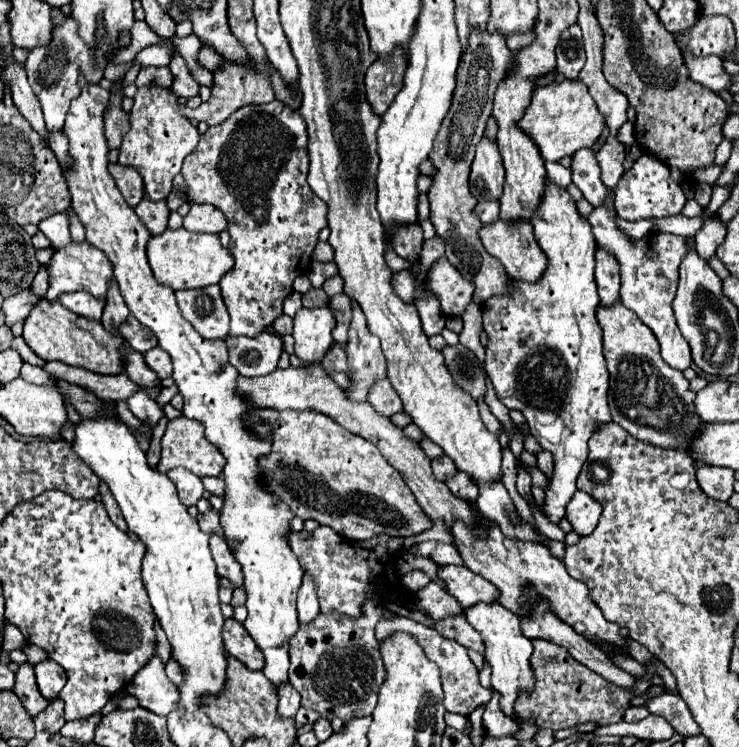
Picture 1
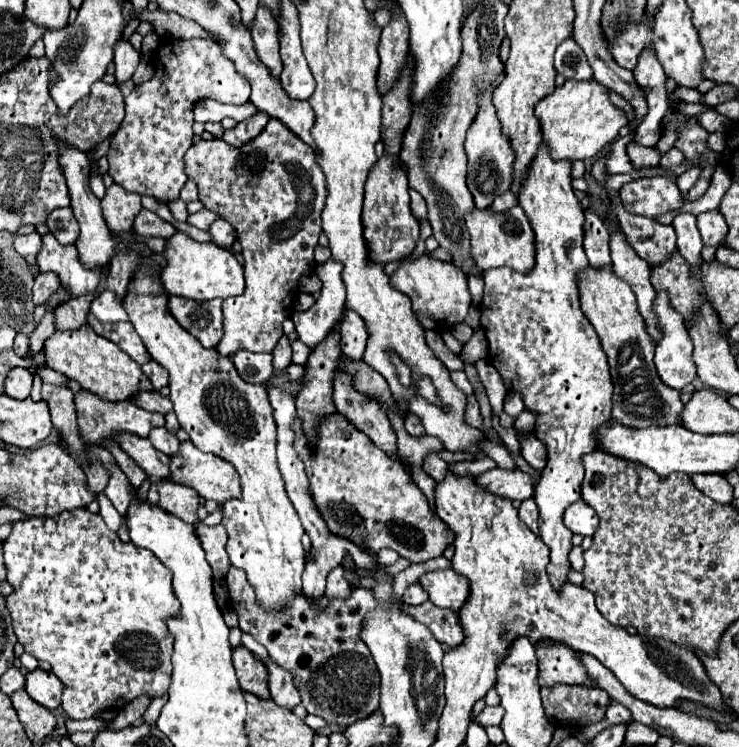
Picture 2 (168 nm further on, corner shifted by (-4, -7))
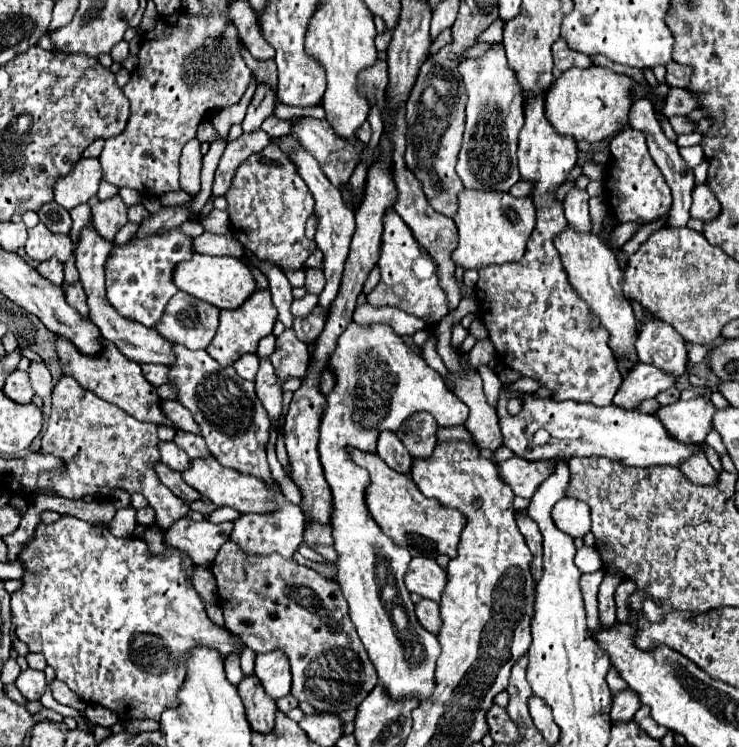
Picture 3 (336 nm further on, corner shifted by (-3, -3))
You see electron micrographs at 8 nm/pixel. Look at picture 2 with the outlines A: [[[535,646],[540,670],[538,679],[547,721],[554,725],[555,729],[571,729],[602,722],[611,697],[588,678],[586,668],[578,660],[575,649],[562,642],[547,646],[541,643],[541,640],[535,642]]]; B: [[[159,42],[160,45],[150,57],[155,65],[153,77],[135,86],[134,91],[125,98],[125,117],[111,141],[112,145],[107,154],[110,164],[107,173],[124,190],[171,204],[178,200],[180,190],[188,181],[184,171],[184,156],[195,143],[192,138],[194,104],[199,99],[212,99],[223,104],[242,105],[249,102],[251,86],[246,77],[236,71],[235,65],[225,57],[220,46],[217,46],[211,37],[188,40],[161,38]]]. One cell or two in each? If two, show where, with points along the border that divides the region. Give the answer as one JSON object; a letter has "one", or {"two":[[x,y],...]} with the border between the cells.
{"A":{"two":[[594,686],[565,684],[558,681],[552,686],[541,687]]},"B":"one"}

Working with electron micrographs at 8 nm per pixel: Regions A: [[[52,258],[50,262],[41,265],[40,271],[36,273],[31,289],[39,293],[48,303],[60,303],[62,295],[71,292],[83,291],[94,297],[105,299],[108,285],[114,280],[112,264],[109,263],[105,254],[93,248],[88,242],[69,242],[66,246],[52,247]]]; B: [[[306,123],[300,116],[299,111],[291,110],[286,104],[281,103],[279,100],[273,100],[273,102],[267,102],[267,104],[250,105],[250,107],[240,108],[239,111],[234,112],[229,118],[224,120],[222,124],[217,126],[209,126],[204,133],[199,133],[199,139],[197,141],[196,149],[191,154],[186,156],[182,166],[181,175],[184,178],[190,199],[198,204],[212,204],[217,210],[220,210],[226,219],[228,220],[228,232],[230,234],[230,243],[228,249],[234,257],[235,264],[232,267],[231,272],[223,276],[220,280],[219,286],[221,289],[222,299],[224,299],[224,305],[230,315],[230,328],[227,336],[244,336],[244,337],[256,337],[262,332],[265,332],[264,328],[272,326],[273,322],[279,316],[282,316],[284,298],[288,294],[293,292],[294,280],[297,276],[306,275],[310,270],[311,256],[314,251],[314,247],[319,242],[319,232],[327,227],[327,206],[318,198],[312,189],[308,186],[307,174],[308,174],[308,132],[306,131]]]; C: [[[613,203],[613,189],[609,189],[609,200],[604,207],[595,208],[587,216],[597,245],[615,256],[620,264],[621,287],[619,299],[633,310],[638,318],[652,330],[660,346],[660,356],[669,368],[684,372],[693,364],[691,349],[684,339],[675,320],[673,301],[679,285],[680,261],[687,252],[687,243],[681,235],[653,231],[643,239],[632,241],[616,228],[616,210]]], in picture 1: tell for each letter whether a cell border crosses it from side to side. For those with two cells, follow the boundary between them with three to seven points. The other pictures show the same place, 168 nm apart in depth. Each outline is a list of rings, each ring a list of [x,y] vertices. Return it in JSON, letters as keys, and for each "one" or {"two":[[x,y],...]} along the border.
{"A":{"two":[[45,265],[47,289],[43,296]]},"B":"one","C":"one"}

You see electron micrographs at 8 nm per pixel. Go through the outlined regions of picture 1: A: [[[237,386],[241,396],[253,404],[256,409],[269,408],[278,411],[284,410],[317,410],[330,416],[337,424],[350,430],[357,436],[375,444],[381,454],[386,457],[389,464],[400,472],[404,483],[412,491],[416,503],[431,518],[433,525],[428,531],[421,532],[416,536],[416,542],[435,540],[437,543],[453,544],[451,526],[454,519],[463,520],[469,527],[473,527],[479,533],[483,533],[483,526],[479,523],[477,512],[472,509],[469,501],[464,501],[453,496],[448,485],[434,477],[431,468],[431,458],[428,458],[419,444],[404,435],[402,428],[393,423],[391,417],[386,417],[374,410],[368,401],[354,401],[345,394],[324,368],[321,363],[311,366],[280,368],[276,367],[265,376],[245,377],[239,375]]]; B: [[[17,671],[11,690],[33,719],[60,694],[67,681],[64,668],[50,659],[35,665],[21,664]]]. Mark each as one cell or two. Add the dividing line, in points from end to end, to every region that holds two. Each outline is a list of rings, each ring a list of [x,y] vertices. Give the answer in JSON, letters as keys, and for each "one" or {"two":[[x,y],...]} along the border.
{"A":"one","B":{"two":[[33,665],[32,671],[37,690],[49,701]]}}

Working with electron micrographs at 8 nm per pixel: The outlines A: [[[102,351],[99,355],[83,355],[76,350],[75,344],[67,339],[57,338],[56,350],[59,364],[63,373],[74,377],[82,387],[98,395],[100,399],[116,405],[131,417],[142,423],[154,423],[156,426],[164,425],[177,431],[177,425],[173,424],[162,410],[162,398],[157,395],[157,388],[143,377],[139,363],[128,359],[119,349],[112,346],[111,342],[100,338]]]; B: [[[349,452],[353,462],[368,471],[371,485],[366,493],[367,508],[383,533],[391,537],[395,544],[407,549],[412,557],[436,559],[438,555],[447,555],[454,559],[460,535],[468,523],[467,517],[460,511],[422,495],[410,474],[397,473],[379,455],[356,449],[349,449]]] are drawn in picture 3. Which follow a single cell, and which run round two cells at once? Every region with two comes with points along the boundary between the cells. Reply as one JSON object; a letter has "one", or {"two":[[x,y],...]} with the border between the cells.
{"A":"one","B":"one"}

